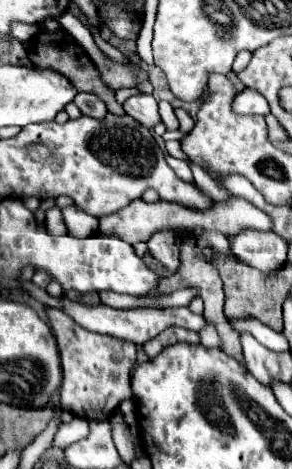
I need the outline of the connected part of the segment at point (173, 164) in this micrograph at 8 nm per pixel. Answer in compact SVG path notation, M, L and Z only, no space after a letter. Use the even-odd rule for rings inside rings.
M171 155L165 157L169 167L175 171L175 175L183 181L193 181L193 173L191 173L191 167L189 167L189 161L183 161L183 159L175 159Z

